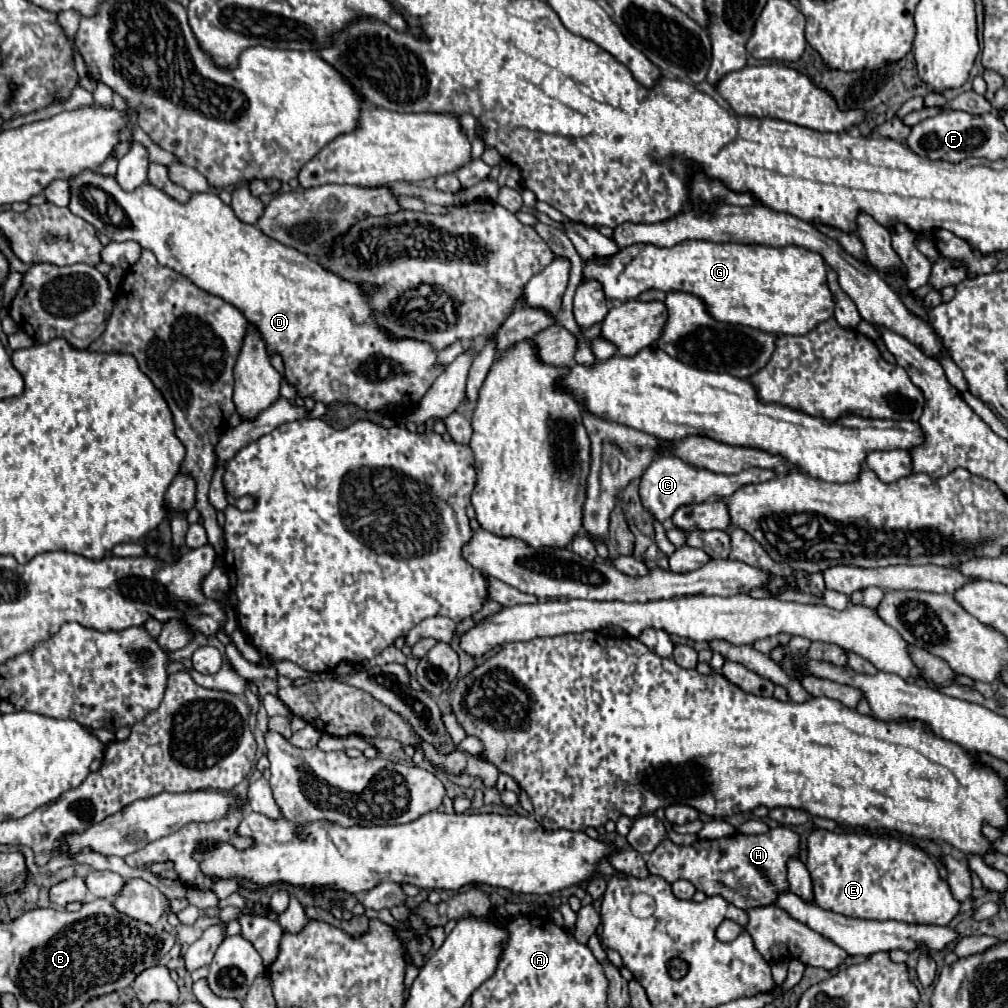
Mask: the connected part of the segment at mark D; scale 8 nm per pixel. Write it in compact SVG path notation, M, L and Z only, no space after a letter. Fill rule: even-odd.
M84 171L84 173L76 175L76 177L72 177L72 179L70 179L70 187L72 187L72 197L70 197L68 209L70 209L74 215L78 215L78 217L82 217L84 221L88 221L90 225L94 225L98 231L102 231L104 235L108 235L112 241L136 241L142 249L152 251L152 253L156 255L156 259L158 259L160 265L174 269L176 273L184 275L184 277L190 279L192 283L196 283L196 287L204 289L204 291L210 293L210 295L216 295L216 297L224 299L226 303L232 303L238 311L242 311L244 317L248 319L248 323L250 323L250 325L262 335L262 339L266 341L266 353L268 353L268 357L272 357L272 355L280 355L280 357L282 357L282 361L284 361L284 375L282 375L282 377L284 377L284 381L288 381L290 385L296 387L296 393L298 393L298 397L302 397L302 399L312 397L316 403L324 403L324 405L330 405L330 403L334 403L334 401L338 401L338 403L348 401L348 403L356 403L356 405L358 405L360 409L364 409L364 411L384 411L386 405L388 405L388 407L396 407L398 411L402 411L402 409L414 409L414 407L422 401L422 397L426 395L426 391L432 387L432 383L436 381L436 377L446 369L446 365L438 363L438 353L436 353L436 349L434 349L430 343L418 341L418 339L412 339L412 337L394 339L388 331L382 331L382 329L378 327L374 309L372 309L372 305L370 305L372 293L376 293L376 289L378 289L376 285L372 285L368 291L362 291L362 285L360 285L360 283L356 283L356 281L346 281L346 279L342 279L340 275L324 269L316 259L312 259L312 257L308 257L308 255L304 255L304 253L300 253L300 251L296 251L296 249L292 249L292 247L284 247L282 243L276 243L274 239L268 239L258 227L242 223L242 221L234 215L234 211L220 201L220 197L218 197L216 193L194 193L188 203L178 203L178 201L170 199L164 191L160 191L160 189L148 185L148 183L140 185L140 187L138 187L136 191L132 191L132 193L126 193L126 191L122 191L122 187L116 183L114 177L102 177L100 173L94 173L94 171ZM376 355L382 355L384 359L390 359L390 361L396 365L396 367L392 369L392 375L390 375L388 379L376 379L374 369L368 369L368 365L374 361ZM332 379L338 379L338 381L342 381L344 385L348 385L348 391L346 391L346 393L336 393L336 391L332 391L332 387L330 387L330 381L332 381Z

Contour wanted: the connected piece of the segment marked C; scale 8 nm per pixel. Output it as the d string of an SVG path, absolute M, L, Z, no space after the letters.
M660 455L652 461L652 465L644 471L642 481L640 481L640 497L642 505L646 511L650 511L660 523L668 521L672 513L682 507L682 505L692 505L692 503L704 503L712 497L730 497L734 491L738 491L744 485L752 483L764 483L774 479L776 473L768 469L744 469L742 473L736 475L722 475L722 473L712 473L708 469L694 467L690 463L684 463L676 455Z

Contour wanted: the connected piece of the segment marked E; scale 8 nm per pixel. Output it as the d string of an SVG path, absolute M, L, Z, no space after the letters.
M816 829L808 837L808 863L806 863L812 885L814 903L826 911L836 911L840 915L856 919L894 919L904 923L930 923L948 925L960 911L960 903L952 897L946 881L940 879L934 861L918 847L896 841L892 837L872 837L858 833L832 833L826 829Z

